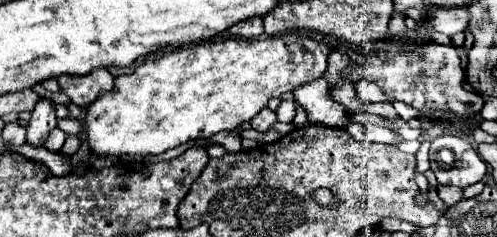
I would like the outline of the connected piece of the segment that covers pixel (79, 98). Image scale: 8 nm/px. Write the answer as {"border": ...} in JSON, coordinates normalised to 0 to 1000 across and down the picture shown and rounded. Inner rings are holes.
{"border":[[[193,287],[173,321],[129,321],[125,312],[117,329],[117,354],[125,388],[133,388],[153,447],[169,447],[169,439],[185,439],[197,405],[225,380],[229,329],[213,287]]]}

